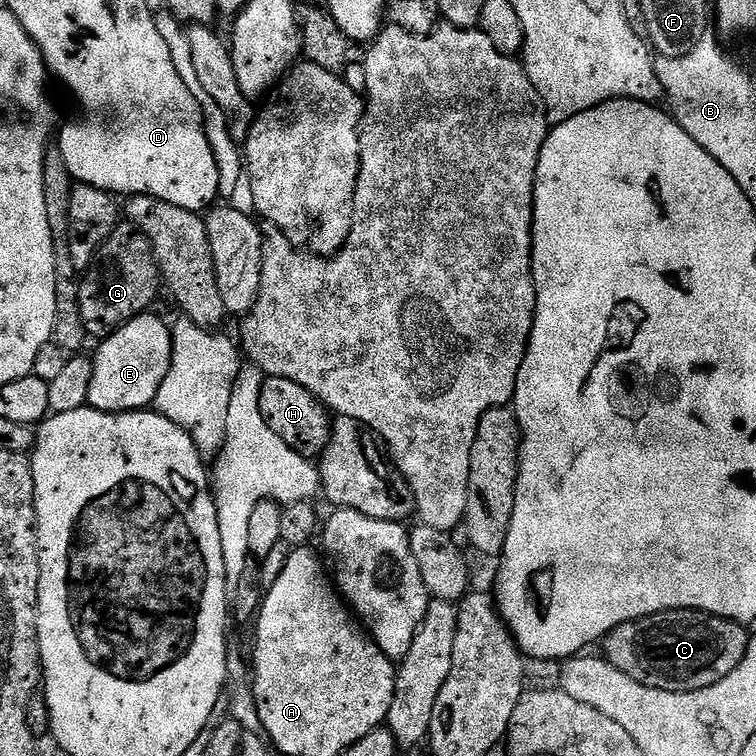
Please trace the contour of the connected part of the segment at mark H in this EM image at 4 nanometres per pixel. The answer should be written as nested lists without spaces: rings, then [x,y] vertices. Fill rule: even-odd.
[[[265,376],[260,387],[260,413],[262,418],[266,418],[270,430],[274,430],[274,434],[278,434],[290,450],[310,461],[323,456],[332,437],[333,417],[322,401],[306,390],[304,384],[290,382],[290,378]]]

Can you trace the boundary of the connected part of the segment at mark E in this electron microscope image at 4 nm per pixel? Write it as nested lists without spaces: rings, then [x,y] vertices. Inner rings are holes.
[[[154,312],[136,316],[118,331],[105,337],[92,356],[88,404],[100,412],[132,412],[147,409],[171,366],[171,327]]]

